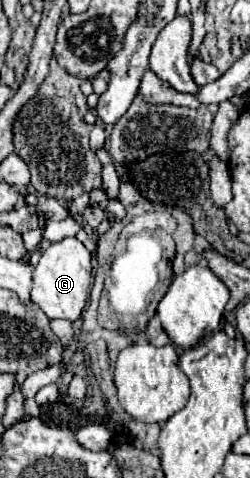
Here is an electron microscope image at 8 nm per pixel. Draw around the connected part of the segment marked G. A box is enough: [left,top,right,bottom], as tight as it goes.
[31,237,93,321]

